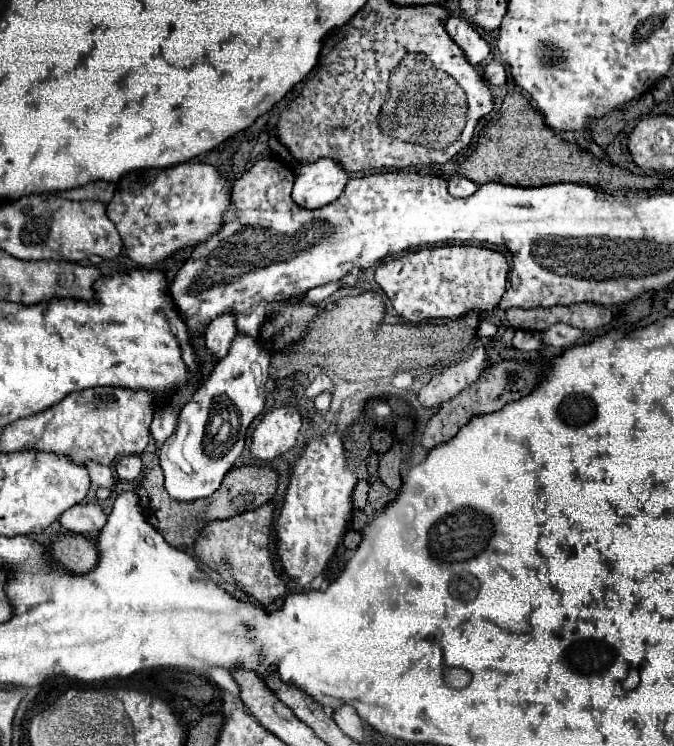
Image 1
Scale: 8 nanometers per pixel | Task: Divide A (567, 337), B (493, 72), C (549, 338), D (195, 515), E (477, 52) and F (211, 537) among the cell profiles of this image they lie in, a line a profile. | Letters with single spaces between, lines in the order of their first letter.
A C
B
D
E
F

